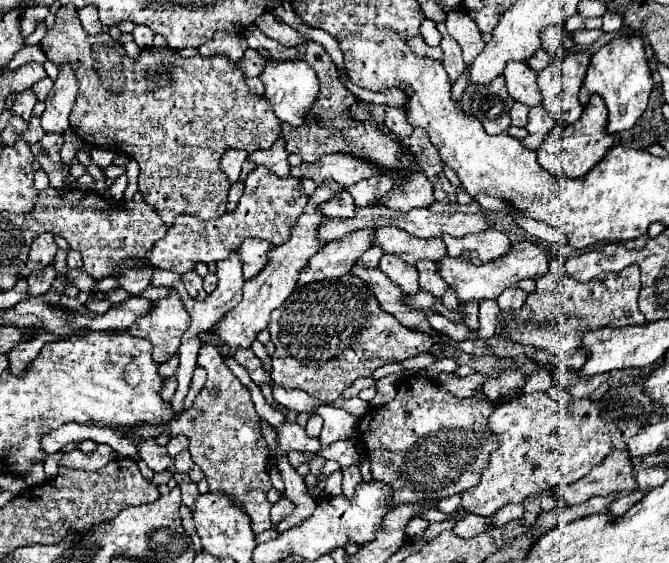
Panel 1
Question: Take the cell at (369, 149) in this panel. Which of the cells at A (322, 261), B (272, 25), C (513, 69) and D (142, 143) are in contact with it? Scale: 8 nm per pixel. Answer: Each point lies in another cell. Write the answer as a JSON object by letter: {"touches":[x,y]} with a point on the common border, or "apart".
{"A":"apart","B":{"touches":[276,39]},"C":"apart","D":{"touches":[280,128]}}

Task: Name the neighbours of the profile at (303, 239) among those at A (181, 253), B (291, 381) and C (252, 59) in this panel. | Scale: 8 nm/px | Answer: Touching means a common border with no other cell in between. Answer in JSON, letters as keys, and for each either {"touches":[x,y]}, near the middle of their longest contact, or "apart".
{"A":{"touches":[295,223]},"B":{"touches":[278,306]},"C":"apart"}

